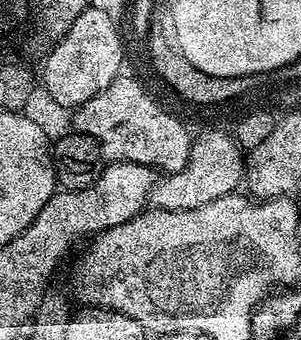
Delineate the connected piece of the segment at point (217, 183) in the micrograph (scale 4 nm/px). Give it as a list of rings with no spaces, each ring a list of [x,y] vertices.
[[[212,129],[200,138],[197,136],[189,149],[189,159],[185,166],[172,173],[165,172],[157,180],[151,191],[151,204],[157,209],[184,211],[202,207],[227,193],[235,193],[244,182],[245,158],[245,150],[240,148],[231,132]]]

